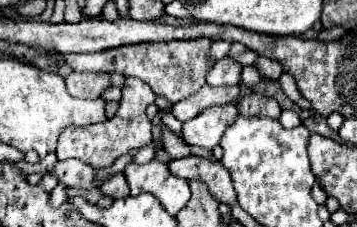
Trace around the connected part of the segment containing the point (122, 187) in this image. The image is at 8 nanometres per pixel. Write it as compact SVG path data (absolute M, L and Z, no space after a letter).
M122 173L114 175L112 179L104 181L100 191L106 195L106 197L112 197L112 199L120 199L120 197L128 197L130 195L130 189L128 189L128 183L124 179Z

